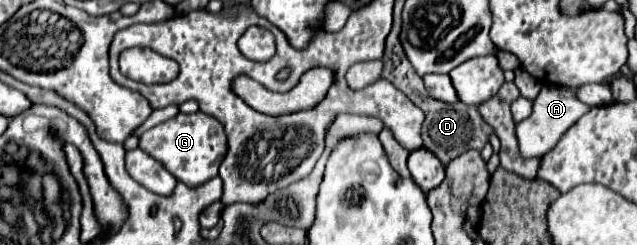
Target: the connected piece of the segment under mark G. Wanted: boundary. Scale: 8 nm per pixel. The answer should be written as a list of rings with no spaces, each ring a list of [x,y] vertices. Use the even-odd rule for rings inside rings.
[[[201,111],[193,115],[179,113],[171,121],[165,121],[141,135],[139,147],[147,151],[151,157],[161,161],[169,173],[177,177],[177,181],[183,181],[185,185],[203,185],[211,177],[217,175],[219,165],[227,153],[227,135],[223,131],[223,125]]]

